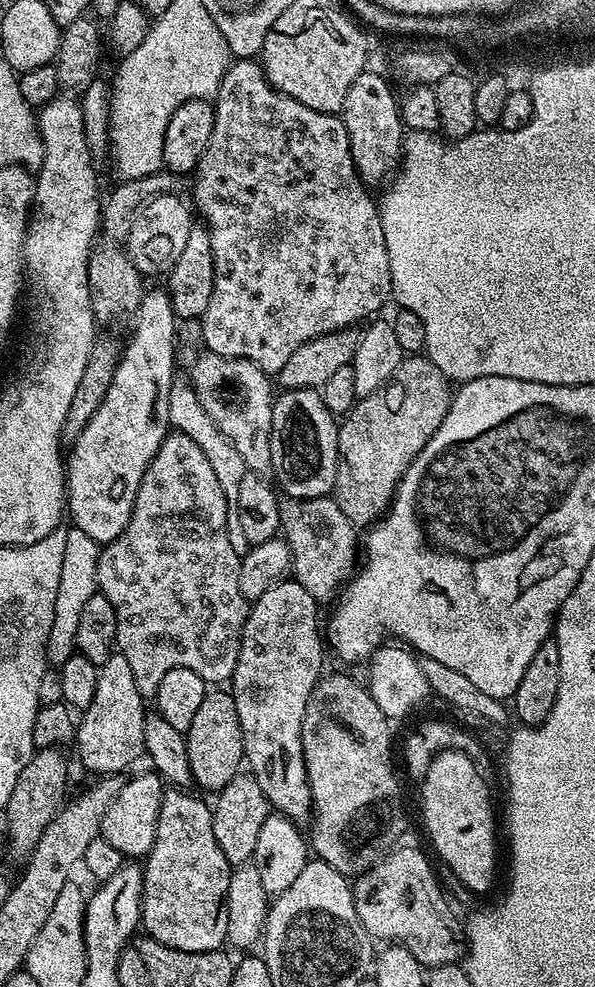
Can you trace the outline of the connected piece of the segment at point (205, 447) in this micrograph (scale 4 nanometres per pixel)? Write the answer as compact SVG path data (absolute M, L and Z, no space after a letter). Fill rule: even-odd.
M173 383L168 403L168 423L175 431L184 432L190 438L194 438L194 442L198 442L198 446L202 446L202 454L206 454L206 458L210 458L210 466L214 466L214 474L218 474L222 494L228 499L230 546L234 546L237 556L244 557L250 545L238 522L238 485L241 484L246 471L242 462L242 454L238 454L238 450L234 450L232 441L223 436L216 423L210 418L210 414L206 414L206 410L202 410L202 402L198 402L191 383Z

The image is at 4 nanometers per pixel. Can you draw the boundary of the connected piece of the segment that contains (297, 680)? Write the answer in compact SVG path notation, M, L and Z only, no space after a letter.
M294 578L278 582L278 586L270 586L262 598L251 601L248 617L242 626L238 666L234 666L230 681L234 706L238 706L238 722L244 731L244 759L247 767L255 776L258 786L262 786L262 794L266 794L269 805L297 826L307 825L314 816L312 791L308 785L302 748L302 718L306 714L306 702L325 671L326 644L322 639L322 620L316 617L316 608L318 601L310 594L310 590L306 590L306 586Z

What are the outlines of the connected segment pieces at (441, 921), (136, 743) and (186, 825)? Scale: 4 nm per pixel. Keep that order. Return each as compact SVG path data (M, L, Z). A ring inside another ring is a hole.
M400 848L389 851L387 855L376 861L363 876L355 881L352 897L358 918L373 941L388 940L393 945L408 948L410 954L425 969L431 970L443 964L454 964L463 961L466 956L466 940L456 929L456 920L444 901L444 892L432 873L432 864L416 848Z
M113 654L104 664L99 665L98 687L94 690L94 702L83 709L76 725L74 749L80 760L92 772L101 777L123 773L136 759L144 756L142 726L146 715L145 697L130 674L126 658Z
M168 790L162 798L154 846L142 864L144 897L140 899L140 919L143 931L148 931L145 933L151 939L162 942L174 950L214 952L228 939L224 899L230 886L233 865L229 864L226 854L222 854L218 838L214 838L212 808L190 793L188 790Z

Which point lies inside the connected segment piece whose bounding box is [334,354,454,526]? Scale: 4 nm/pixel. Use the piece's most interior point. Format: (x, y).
(382, 433)

